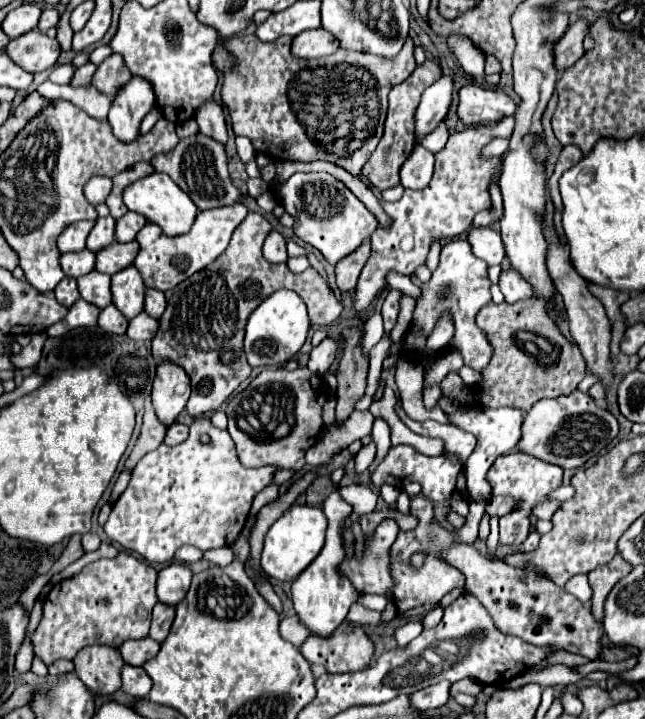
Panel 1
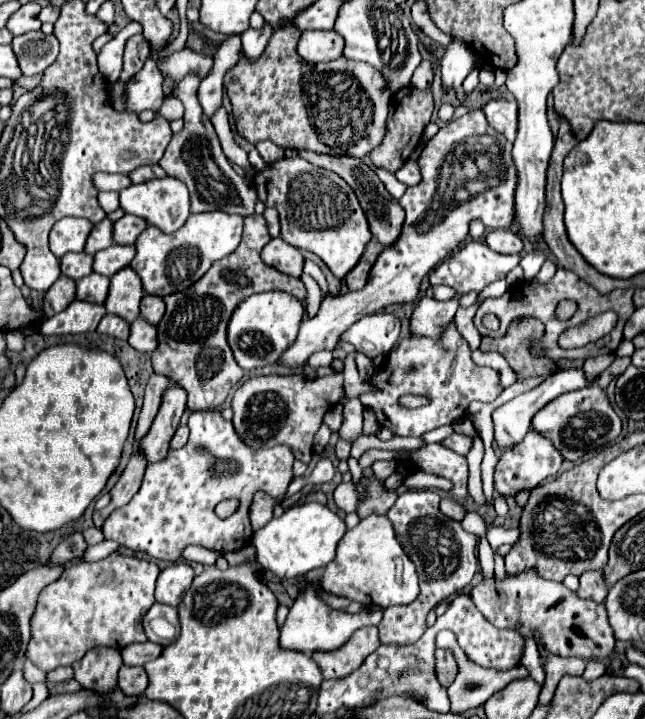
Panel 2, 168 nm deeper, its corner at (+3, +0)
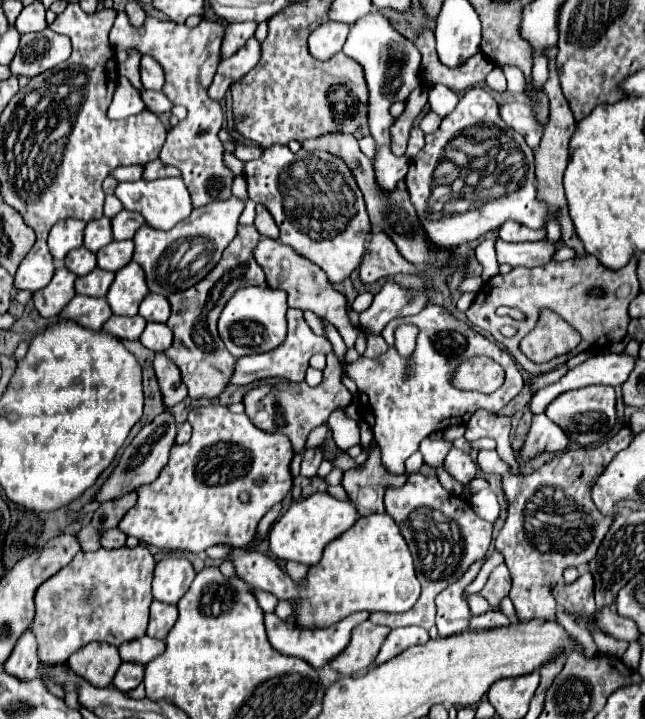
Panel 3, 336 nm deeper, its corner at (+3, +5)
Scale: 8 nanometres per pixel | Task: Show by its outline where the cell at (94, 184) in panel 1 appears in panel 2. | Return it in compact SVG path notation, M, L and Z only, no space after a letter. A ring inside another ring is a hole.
M98 172L94 176L94 186L98 190L124 190L128 188L132 182L126 174L104 174L104 172Z

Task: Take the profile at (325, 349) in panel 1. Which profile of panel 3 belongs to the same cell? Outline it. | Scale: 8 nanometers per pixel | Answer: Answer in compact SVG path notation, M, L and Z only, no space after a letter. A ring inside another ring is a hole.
M386 283L382 291L374 297L372 305L360 313L360 319L356 323L358 339L356 339L356 351L362 355L366 351L368 335L380 335L382 329L394 319L394 317L406 317L420 311L420 307L426 305L426 295L412 289L402 289L394 283Z

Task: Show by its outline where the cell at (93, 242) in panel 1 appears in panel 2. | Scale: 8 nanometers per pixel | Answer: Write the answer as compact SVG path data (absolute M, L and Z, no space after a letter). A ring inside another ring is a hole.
M104 218L100 224L96 224L86 240L86 248L84 252L88 254L96 254L98 250L104 250L112 244L112 222L108 218Z

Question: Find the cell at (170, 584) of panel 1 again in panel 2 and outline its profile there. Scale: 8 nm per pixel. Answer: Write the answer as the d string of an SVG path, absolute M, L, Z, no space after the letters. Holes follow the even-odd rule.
M176 562L164 568L156 580L156 602L178 606L194 580L194 570L186 562Z

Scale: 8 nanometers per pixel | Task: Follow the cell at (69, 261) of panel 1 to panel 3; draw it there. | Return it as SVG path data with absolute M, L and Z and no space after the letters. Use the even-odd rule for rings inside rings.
M78 247L66 255L64 265L66 265L66 269L70 269L76 275L86 275L96 267L96 255L92 251L88 251L86 247Z

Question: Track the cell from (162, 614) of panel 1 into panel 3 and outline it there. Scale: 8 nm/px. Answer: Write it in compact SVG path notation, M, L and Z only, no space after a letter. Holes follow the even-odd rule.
M152 601L150 605L150 623L148 623L148 633L150 637L156 639L166 639L170 629L174 627L178 619L178 607L162 601Z

